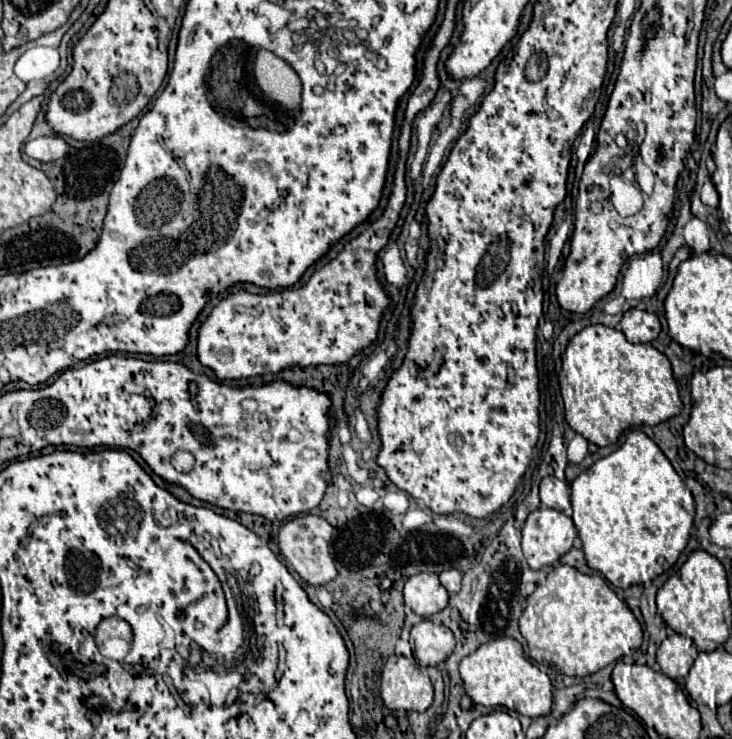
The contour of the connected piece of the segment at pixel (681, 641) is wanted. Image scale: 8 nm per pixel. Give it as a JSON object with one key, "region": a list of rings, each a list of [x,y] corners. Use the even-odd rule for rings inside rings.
{"region":[[[673,634],[671,638],[665,638],[663,644],[659,646],[657,664],[661,666],[661,672],[667,674],[669,678],[685,678],[697,654],[699,650],[695,648],[691,638]]]}

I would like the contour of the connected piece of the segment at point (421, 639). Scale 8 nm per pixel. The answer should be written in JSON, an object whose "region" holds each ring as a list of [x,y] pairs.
{"region":[[[421,620],[410,631],[413,655],[419,666],[437,666],[445,662],[455,648],[453,632],[431,620]]]}

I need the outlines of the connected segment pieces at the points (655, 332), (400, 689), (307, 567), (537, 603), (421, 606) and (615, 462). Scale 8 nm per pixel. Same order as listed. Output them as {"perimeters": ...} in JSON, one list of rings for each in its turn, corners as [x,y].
{"perimeters":[[[[631,308],[621,318],[621,330],[629,342],[653,342],[661,332],[661,322],[657,314]]],[[[389,656],[381,676],[381,698],[391,710],[425,712],[433,704],[433,686],[413,660]]],[[[317,514],[295,516],[295,518],[287,520],[279,530],[281,554],[295,568],[295,572],[309,584],[321,586],[321,584],[327,584],[329,580],[333,580],[337,576],[335,562],[333,562],[333,558],[329,554],[331,534],[333,534],[333,526],[325,518],[321,518]]],[[[555,566],[543,584],[535,588],[535,592],[527,598],[527,606],[519,620],[519,628],[529,646],[531,660],[539,664],[547,664],[557,668],[567,676],[589,676],[605,666],[621,660],[623,656],[631,656],[643,640],[643,630],[629,606],[607,586],[601,576],[587,576],[575,570],[573,566]]],[[[415,574],[405,582],[405,606],[419,616],[433,616],[447,606],[447,590],[441,586],[437,574]]],[[[641,430],[629,432],[621,448],[597,460],[591,468],[587,468],[573,480],[571,506],[571,518],[583,542],[587,566],[603,574],[617,588],[629,588],[633,584],[651,582],[659,574],[667,572],[687,546],[695,518],[693,494],[679,478],[679,474],[673,470],[671,462],[665,458],[661,448]]]]}

